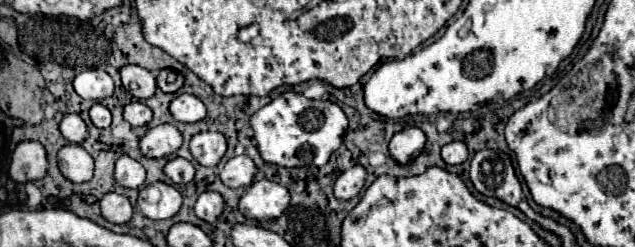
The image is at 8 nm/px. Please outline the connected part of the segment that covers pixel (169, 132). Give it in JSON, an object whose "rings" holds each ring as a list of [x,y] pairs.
{"rings":[[[161,124],[151,128],[143,138],[141,138],[141,152],[147,158],[165,158],[171,156],[179,150],[183,138],[181,132],[173,124]]]}

